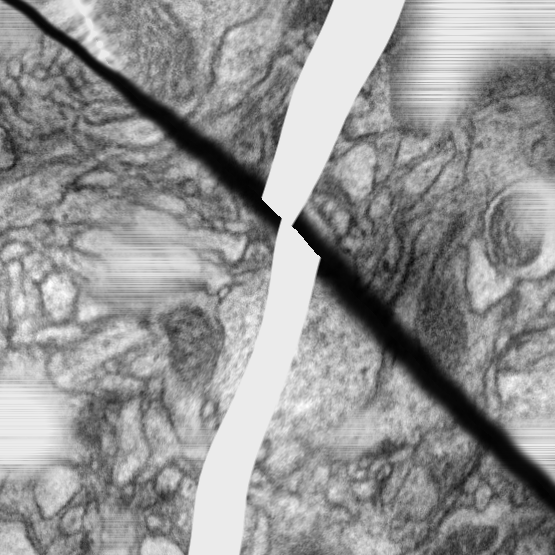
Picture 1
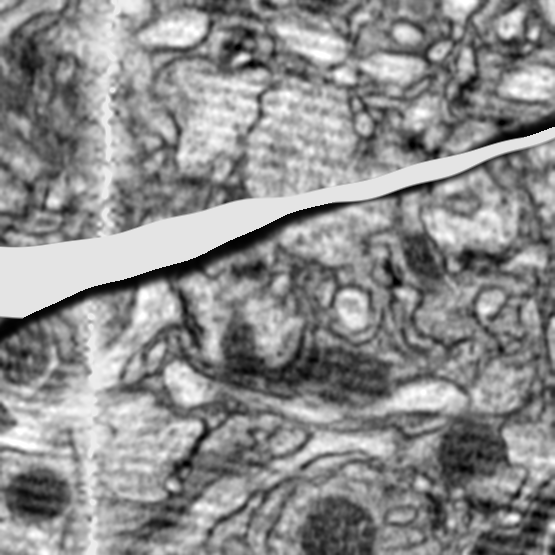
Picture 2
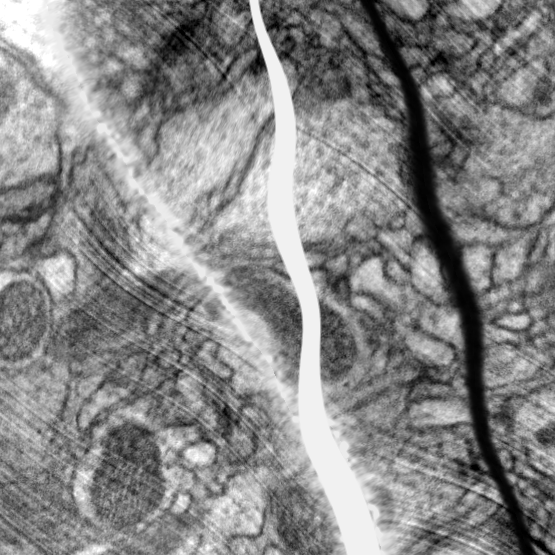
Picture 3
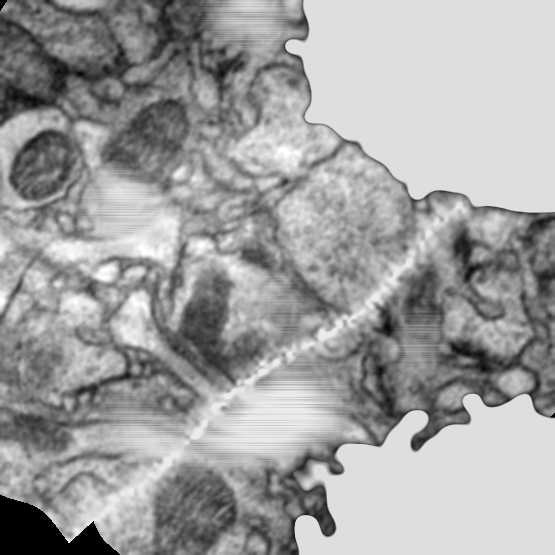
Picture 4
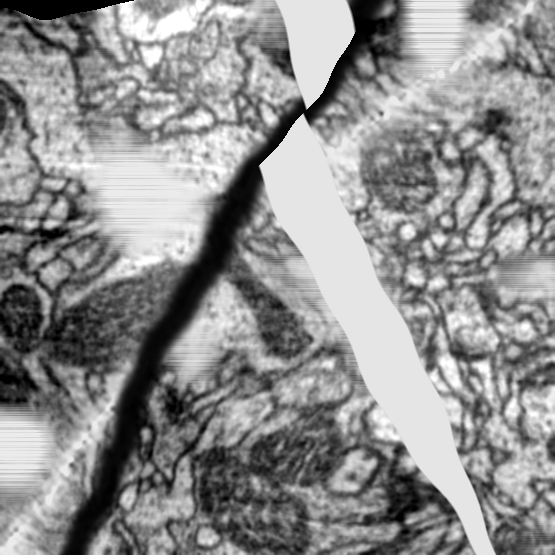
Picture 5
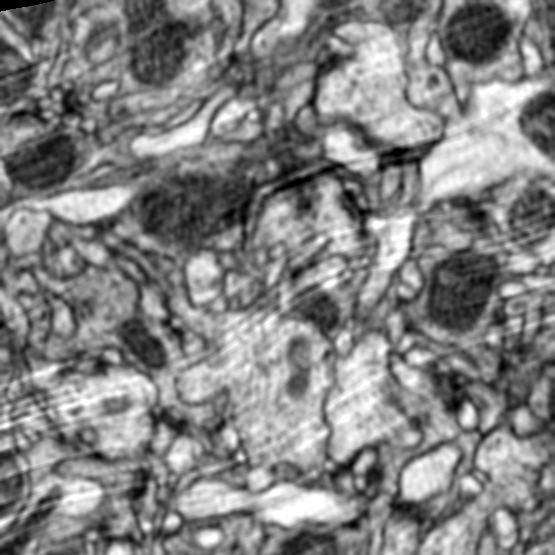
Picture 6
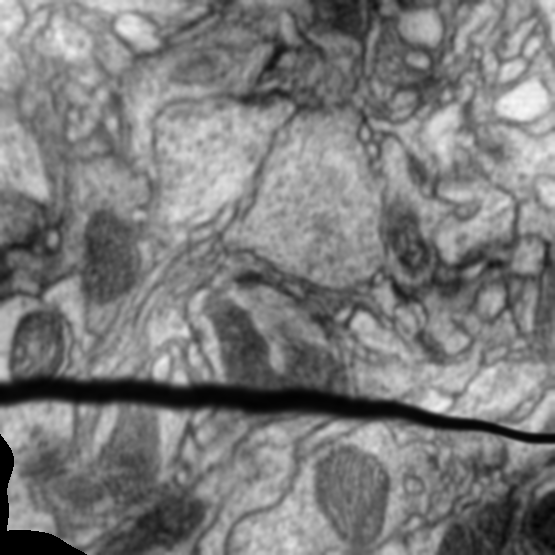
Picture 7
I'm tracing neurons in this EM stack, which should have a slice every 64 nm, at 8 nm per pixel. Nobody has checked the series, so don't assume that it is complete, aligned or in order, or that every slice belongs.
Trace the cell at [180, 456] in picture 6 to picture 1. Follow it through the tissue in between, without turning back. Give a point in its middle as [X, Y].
[132, 452]

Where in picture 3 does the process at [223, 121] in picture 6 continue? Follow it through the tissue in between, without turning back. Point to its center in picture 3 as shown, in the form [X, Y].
[285, 338]

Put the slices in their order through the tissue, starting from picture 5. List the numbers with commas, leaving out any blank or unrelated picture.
5, 3, 1, 7, 4, 2, 6

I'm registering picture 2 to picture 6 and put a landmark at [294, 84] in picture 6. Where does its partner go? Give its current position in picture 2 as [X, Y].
[215, 451]

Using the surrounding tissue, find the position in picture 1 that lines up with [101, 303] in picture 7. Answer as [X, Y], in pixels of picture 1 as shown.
[453, 276]

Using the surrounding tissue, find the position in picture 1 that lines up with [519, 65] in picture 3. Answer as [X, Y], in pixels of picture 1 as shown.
[65, 508]

